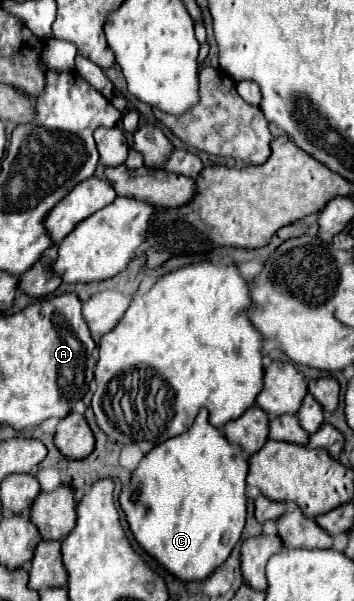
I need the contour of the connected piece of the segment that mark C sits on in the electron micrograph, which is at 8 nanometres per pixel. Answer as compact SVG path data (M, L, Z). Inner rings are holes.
M201 408L193 426L173 440L167 440L153 448L139 462L129 486L121 492L119 502L127 516L129 528L135 540L145 548L147 554L157 558L173 576L181 580L203 580L217 566L221 566L231 554L233 546L241 538L241 530L247 518L247 456L213 426L209 426L209 414Z

